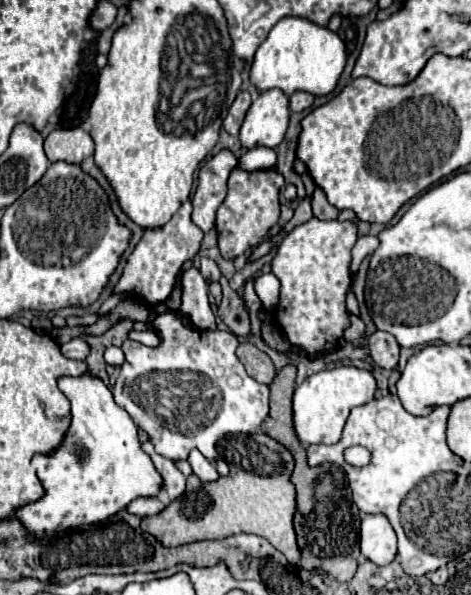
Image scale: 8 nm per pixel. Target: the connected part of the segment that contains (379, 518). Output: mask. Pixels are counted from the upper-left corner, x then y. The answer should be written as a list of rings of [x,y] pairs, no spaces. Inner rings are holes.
[[[382,513],[364,515],[360,527],[360,551],[376,565],[388,565],[394,559],[396,533]]]

